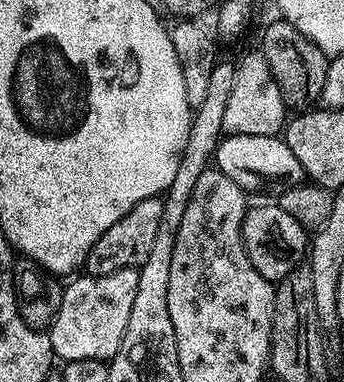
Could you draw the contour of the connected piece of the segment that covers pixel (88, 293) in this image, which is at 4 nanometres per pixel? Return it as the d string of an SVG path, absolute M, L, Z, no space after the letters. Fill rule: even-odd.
M123 268L107 276L77 276L81 278L74 277L74 282L62 289L59 312L47 331L54 355L62 363L71 360L105 362L115 357L123 344L136 292L143 286L141 273L140 269Z

